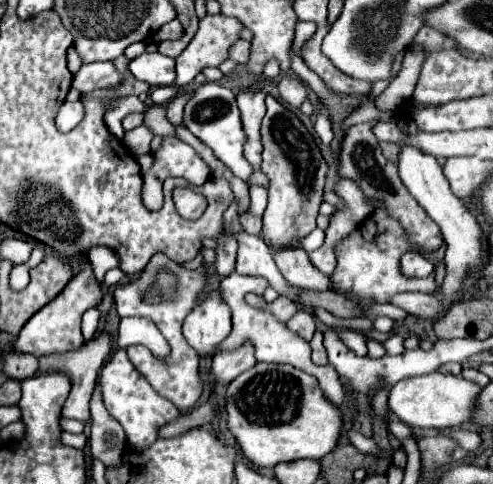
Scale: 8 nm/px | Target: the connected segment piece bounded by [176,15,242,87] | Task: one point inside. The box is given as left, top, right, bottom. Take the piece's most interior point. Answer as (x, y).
(216, 33)

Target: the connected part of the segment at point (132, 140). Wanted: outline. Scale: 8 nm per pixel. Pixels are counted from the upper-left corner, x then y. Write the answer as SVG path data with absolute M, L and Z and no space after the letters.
M146 125L126 131L126 135L124 135L124 143L132 149L134 155L148 155L150 153L150 139L152 139L152 133L148 131Z

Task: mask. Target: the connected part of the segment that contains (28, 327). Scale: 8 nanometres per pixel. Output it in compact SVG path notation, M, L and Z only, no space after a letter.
M82 259L82 269L80 273L76 273L68 285L64 287L64 291L52 299L46 307L42 307L20 331L18 339L16 339L16 349L24 351L24 353L32 353L36 357L46 355L46 353L62 353L62 351L72 351L78 349L84 343L82 331L80 331L80 321L86 309L96 307L102 301L102 289L98 287L96 279L94 279L94 271L92 265Z

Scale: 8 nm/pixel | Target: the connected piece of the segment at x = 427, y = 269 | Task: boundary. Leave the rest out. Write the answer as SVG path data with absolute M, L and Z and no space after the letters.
M408 251L402 255L402 271L406 275L412 275L412 277L428 277L430 273L434 273L434 265L424 259L420 253L414 253L414 251Z

